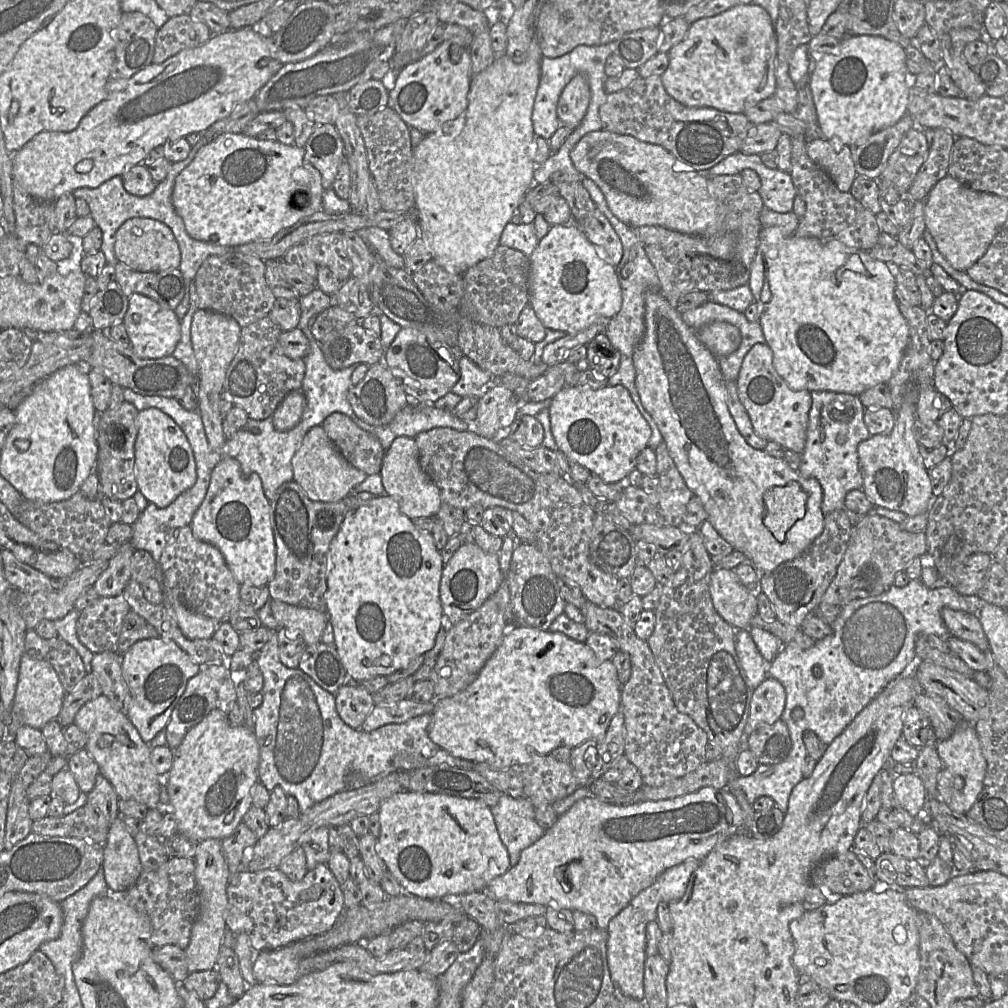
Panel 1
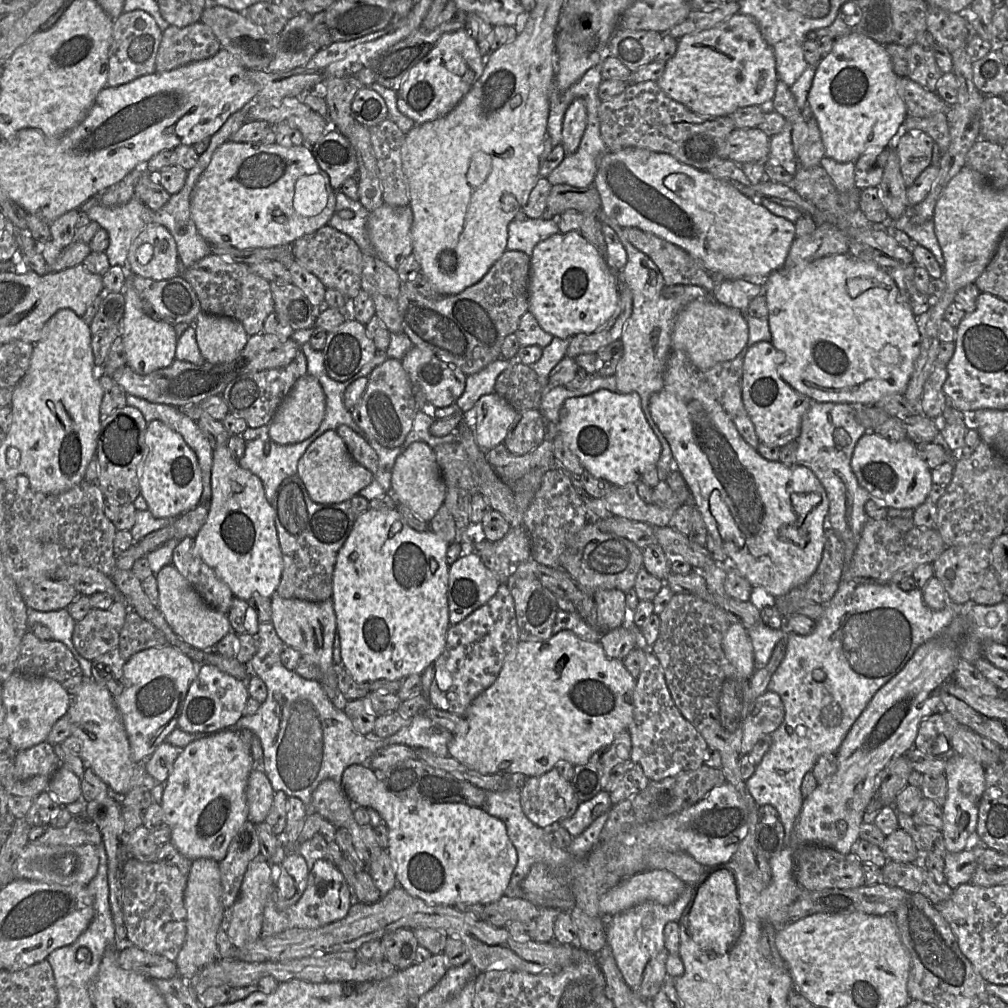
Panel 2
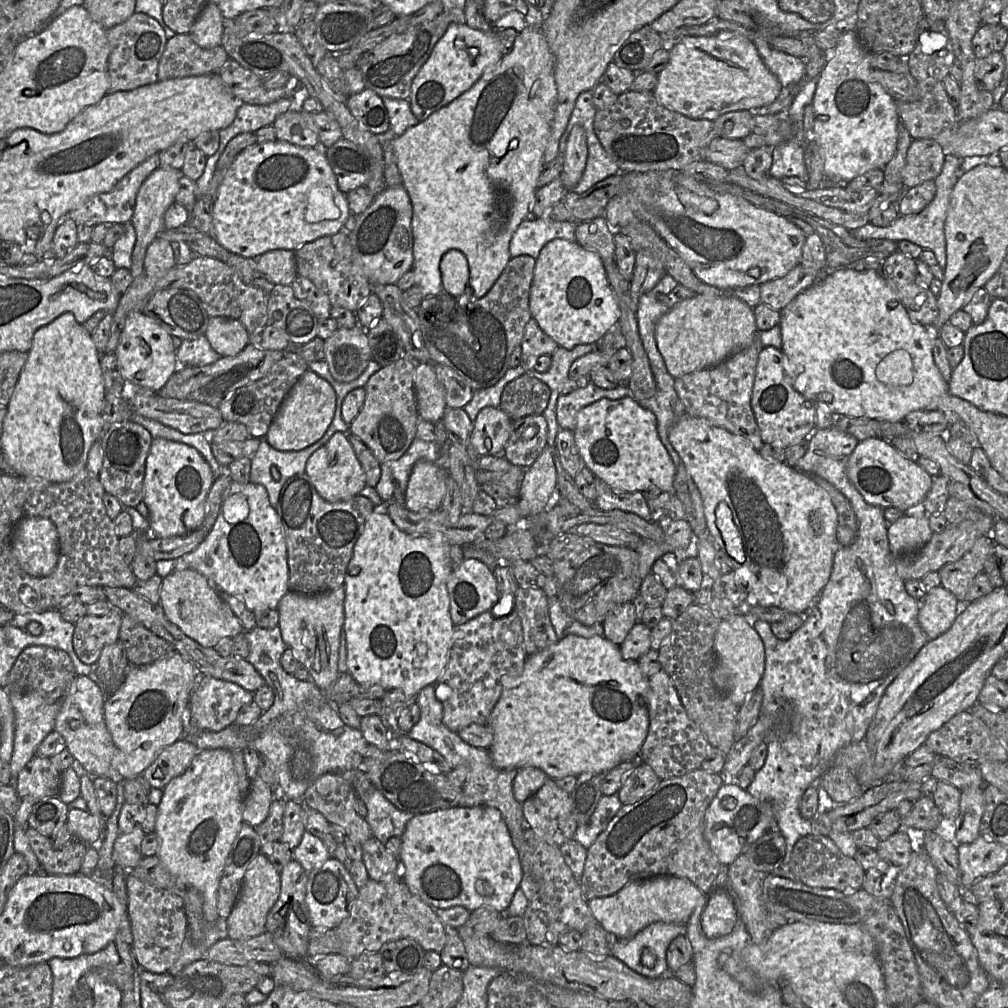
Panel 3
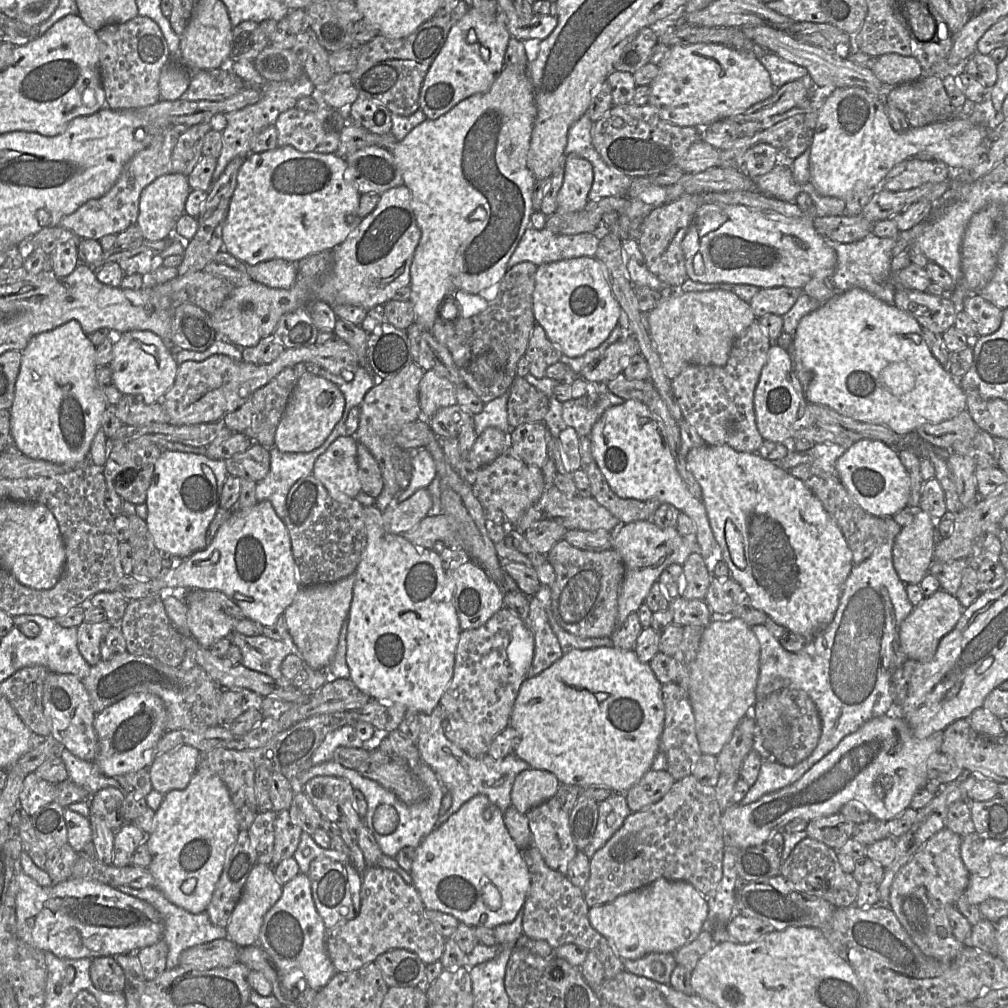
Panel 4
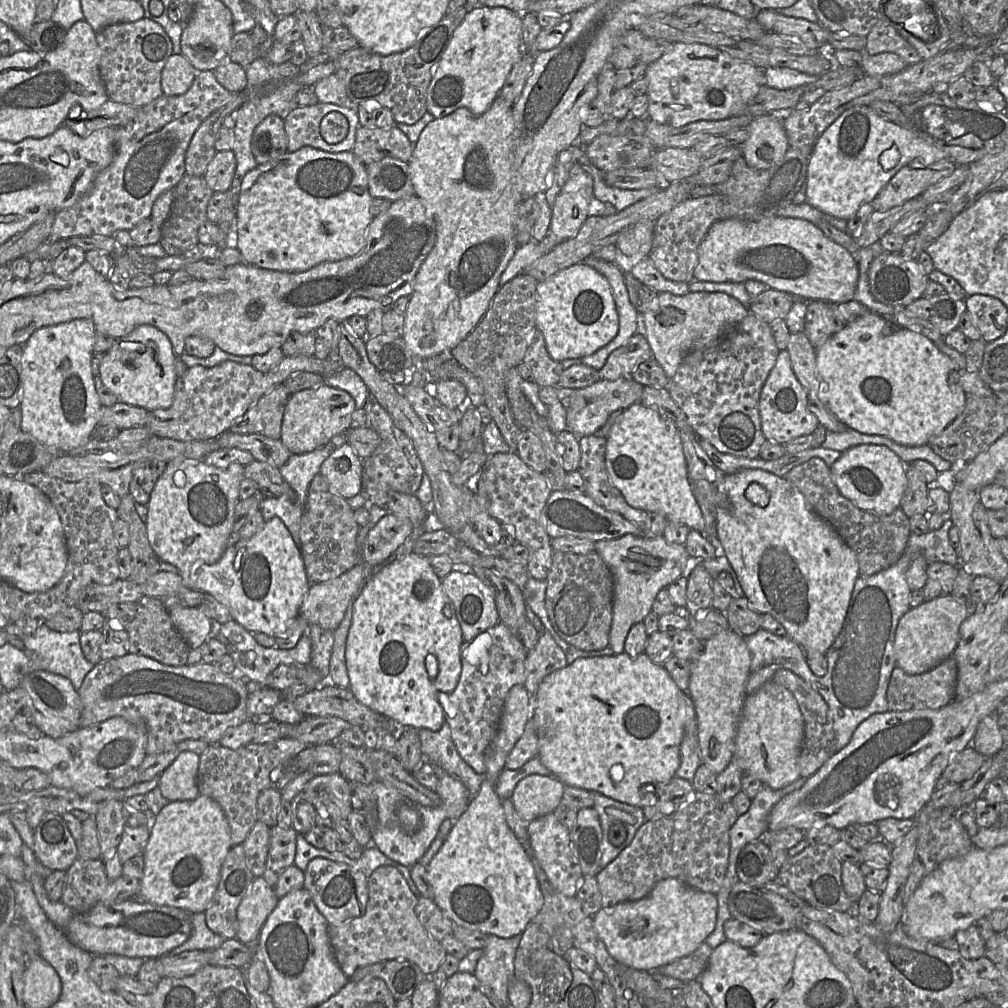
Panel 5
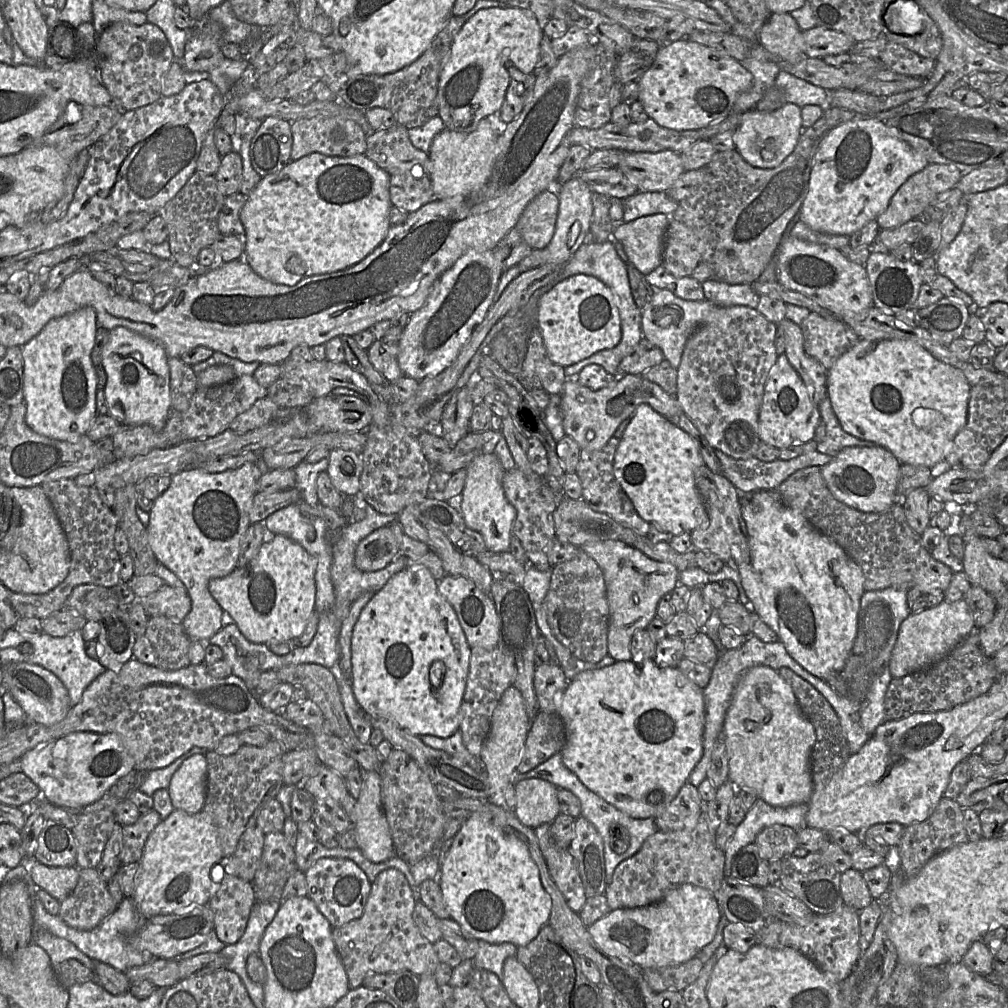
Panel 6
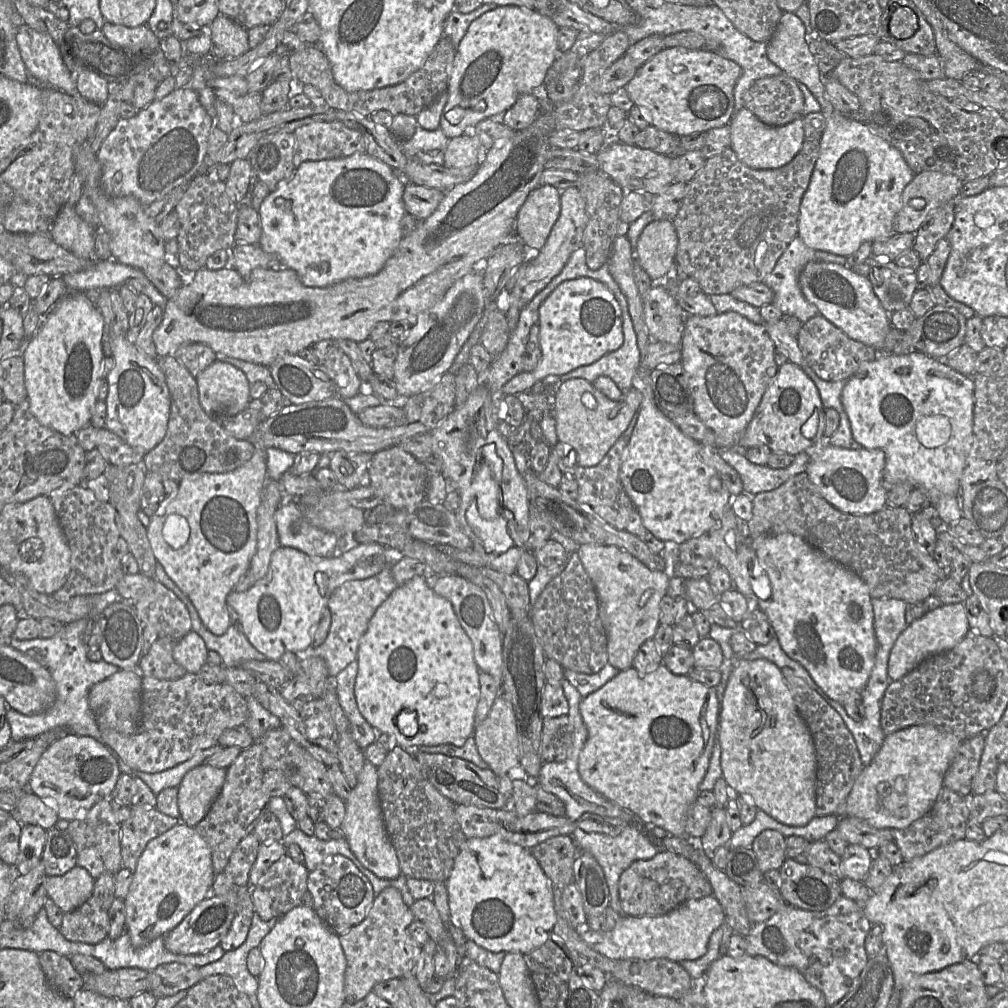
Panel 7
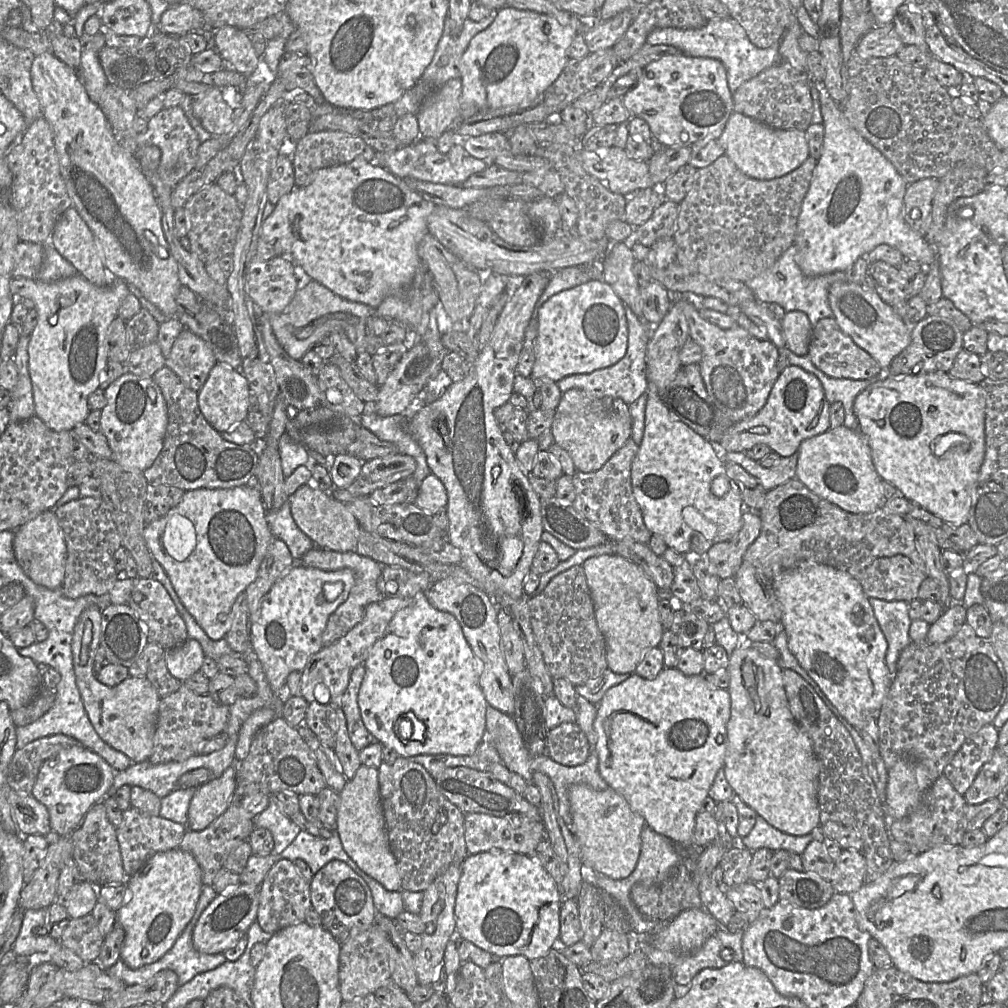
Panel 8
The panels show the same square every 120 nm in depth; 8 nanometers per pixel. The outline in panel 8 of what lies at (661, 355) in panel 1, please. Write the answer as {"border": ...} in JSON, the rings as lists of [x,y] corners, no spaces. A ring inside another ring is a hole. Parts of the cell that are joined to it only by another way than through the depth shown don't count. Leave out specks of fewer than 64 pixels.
{"border":[[[804,561],[777,575],[772,587],[782,607],[780,625],[787,634],[789,650],[841,716],[862,731],[872,718],[878,719],[893,680],[885,661],[888,644],[861,584],[845,571]]]}

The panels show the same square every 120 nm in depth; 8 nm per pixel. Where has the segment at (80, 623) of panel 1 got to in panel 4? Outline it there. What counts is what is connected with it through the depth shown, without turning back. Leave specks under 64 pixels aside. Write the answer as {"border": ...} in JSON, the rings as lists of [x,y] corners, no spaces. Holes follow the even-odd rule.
{"border":[[[105,619],[99,623],[84,621],[77,627],[77,646],[79,652],[91,667],[100,662],[100,643],[112,626]]]}

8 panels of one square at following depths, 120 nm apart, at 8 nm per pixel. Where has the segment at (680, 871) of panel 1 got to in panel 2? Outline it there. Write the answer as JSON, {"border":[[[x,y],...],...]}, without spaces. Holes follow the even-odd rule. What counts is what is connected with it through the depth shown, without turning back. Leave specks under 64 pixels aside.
{"border":[[[687,885],[678,899],[670,905],[646,901],[605,920],[607,944],[611,948],[613,958],[625,983],[634,991],[642,982],[647,963],[665,949],[664,928],[666,924],[679,921],[692,898],[693,890],[694,886]]]}

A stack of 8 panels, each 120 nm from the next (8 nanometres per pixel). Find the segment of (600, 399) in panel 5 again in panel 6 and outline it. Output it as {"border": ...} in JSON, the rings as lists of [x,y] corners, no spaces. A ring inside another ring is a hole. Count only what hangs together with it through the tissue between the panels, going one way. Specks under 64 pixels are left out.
{"border":[[[565,375],[560,412],[565,434],[575,440],[581,450],[596,451],[614,436],[619,425],[634,413],[638,405],[646,403],[667,419],[685,413],[675,396],[667,394],[659,385],[641,375],[618,375],[608,387],[593,391],[578,382],[578,375]]]}

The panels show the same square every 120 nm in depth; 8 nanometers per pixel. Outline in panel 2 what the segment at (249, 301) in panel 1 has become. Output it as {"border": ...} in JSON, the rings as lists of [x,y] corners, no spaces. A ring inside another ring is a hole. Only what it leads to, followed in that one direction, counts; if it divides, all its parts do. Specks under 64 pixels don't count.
{"border":[[[210,254],[180,275],[193,288],[203,312],[238,320],[249,336],[263,332],[264,321],[274,310],[270,282],[254,274],[248,264]]]}

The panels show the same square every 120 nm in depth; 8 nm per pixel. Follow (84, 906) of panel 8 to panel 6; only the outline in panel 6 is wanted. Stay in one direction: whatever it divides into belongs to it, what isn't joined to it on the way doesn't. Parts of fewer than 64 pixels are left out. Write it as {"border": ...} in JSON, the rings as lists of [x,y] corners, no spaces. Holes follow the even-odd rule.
{"border":[[[35,858],[29,874],[39,889],[47,891],[61,902],[77,885],[79,868],[49,867],[41,864]]]}

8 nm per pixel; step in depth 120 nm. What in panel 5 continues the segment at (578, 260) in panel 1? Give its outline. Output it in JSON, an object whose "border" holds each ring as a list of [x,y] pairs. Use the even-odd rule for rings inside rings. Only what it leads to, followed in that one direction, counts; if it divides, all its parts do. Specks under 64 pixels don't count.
{"border":[[[583,263],[574,264],[538,282],[535,297],[535,327],[541,331],[548,353],[556,361],[582,358],[595,353],[614,339],[619,328],[611,286],[603,275]]]}

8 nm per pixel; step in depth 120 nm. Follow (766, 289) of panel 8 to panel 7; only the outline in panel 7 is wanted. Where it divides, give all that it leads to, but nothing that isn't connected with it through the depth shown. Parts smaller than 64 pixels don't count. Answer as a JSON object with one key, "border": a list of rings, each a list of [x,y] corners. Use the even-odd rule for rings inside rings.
{"border":[[[796,236],[778,259],[772,272],[763,280],[763,283],[774,293],[772,304],[776,306],[784,316],[794,316],[803,324],[810,318],[819,314],[817,307],[805,298],[799,285],[799,275],[801,271],[808,263],[814,261],[831,262],[844,266],[847,265],[847,257],[811,249],[805,245],[799,236]]]}

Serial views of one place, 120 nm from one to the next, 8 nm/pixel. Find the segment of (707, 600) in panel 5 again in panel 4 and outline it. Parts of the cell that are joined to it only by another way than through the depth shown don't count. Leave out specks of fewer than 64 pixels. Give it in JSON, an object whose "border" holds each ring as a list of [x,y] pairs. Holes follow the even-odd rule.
{"border":[[[691,553],[682,566],[679,593],[687,599],[705,600],[712,577],[704,558]]]}

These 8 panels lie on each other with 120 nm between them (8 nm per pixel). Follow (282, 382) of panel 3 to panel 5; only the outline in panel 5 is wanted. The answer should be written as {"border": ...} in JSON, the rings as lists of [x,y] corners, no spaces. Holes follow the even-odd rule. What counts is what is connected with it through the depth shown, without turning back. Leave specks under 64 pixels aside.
{"border":[[[282,384],[275,386],[243,416],[237,418],[229,431],[242,435],[260,434],[271,439],[279,439],[285,407],[290,396]]]}

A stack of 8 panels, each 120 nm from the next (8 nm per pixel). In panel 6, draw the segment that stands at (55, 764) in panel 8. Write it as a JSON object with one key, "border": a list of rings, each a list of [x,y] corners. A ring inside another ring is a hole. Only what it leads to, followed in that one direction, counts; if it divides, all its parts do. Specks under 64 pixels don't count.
{"border":[[[72,732],[40,744],[27,751],[20,758],[20,763],[22,771],[40,788],[51,804],[70,809],[82,809],[99,800],[120,777],[135,768],[134,759],[117,734],[94,732]]]}

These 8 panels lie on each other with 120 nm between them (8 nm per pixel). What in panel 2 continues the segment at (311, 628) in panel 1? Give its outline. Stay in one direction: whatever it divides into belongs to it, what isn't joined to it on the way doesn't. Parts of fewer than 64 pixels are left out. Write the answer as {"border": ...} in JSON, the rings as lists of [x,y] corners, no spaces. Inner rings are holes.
{"border":[[[274,594],[271,598],[272,620],[281,640],[298,650],[302,656],[310,658],[321,671],[320,684],[333,705],[345,709],[348,700],[338,687],[338,677],[333,661],[334,636],[337,631],[336,614],[332,599],[322,602],[308,602],[295,598],[282,598]]]}

